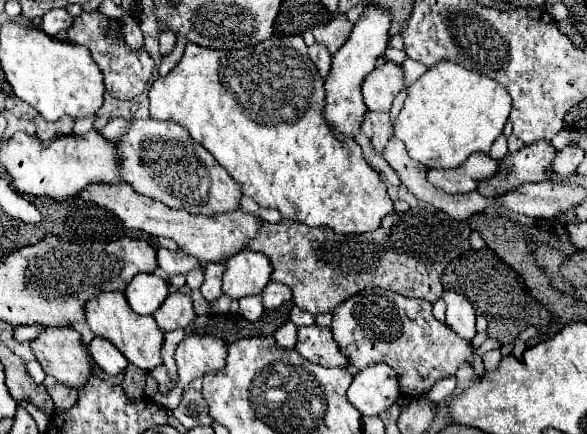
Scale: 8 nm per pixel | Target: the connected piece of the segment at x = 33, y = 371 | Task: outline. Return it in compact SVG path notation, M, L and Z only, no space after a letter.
M33 360L28 362L27 364L28 367L28 373L32 377L35 383L37 384L42 384L46 374L43 370L43 367L41 367L41 363L39 363L37 360Z

